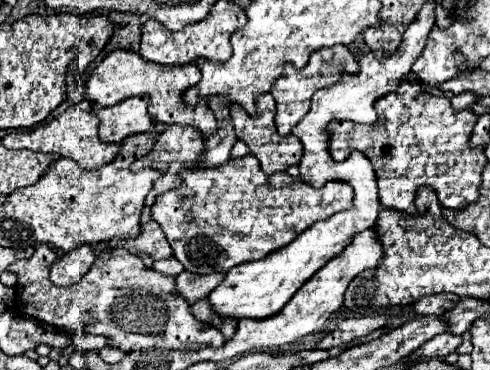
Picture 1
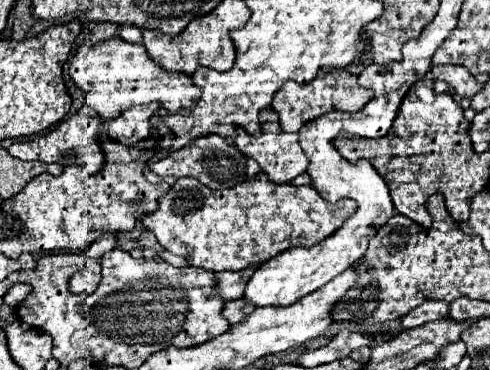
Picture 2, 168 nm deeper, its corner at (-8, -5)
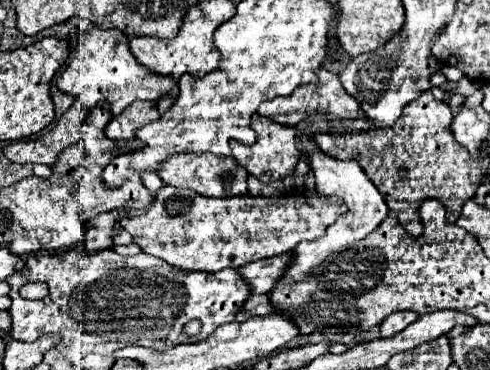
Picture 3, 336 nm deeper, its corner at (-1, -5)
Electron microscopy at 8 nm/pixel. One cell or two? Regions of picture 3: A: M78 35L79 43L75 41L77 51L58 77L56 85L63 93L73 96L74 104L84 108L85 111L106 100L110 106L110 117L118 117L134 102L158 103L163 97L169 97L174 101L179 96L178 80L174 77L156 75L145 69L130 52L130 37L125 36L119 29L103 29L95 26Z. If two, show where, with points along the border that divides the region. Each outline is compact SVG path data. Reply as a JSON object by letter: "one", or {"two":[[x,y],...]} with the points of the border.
{"A":"one"}

